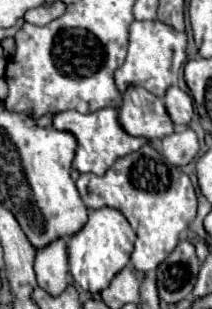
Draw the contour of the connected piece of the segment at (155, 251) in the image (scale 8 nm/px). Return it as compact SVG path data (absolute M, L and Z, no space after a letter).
M150 143L126 157L120 157L100 177L94 173L80 175L76 187L88 209L100 209L106 205L124 213L138 235L132 265L144 273L156 269L166 255L172 253L172 249L178 245L180 233L196 217L196 191L188 175L176 165L170 165Z

